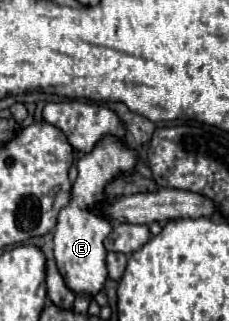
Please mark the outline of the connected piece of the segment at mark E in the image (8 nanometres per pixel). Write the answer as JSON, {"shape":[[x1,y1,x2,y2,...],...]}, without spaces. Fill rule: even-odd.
{"shape":[[106,137,104,141,100,141,94,147,92,153,84,155,78,161,78,179,76,179,76,183,72,187,72,201,70,201,68,207,64,207,60,211,56,233,54,233,54,261,58,263,58,271,62,271,62,277,66,279,66,287,70,287,70,291,74,291,76,295,96,297,104,289,104,283,108,279,104,239,112,231,112,221,102,217,96,207,100,205,100,201,104,201,104,185,114,177,114,173,116,171,132,171,134,163,136,163,136,153,132,149,128,149,128,145,118,141,116,137]]}

